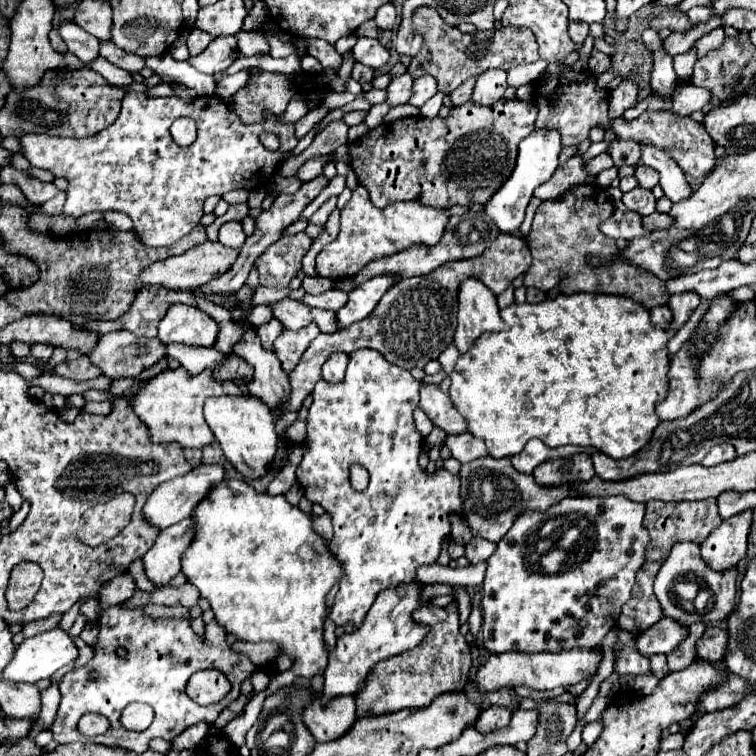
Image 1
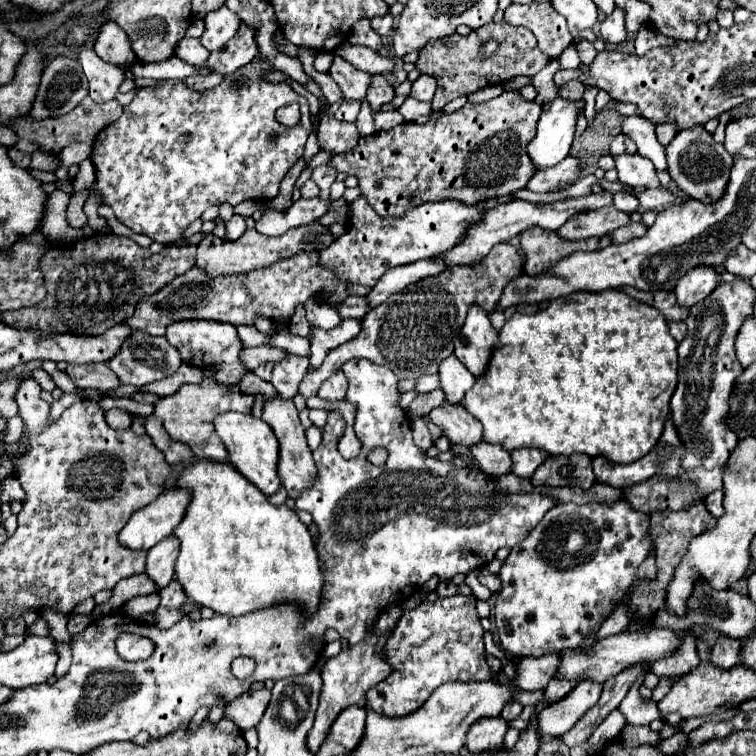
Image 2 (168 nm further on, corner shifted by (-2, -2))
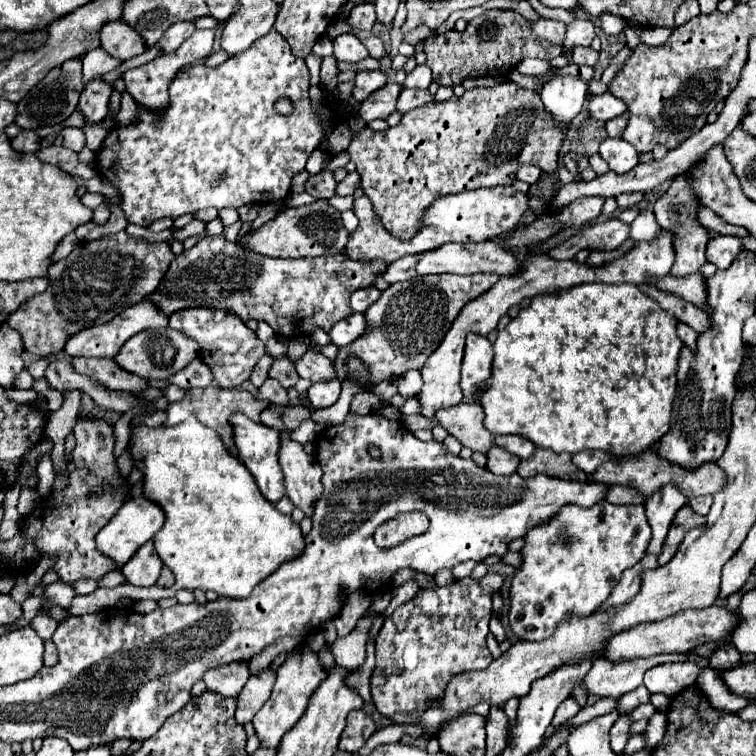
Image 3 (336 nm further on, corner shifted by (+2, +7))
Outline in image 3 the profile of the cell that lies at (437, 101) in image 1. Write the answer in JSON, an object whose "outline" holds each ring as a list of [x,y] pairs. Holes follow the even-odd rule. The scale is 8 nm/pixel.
{"outline":[[[402,89],[400,99],[398,99],[398,111],[400,113],[408,113],[424,103],[430,103],[434,99],[434,93],[430,93],[428,89],[424,91],[416,91],[416,89]]]}

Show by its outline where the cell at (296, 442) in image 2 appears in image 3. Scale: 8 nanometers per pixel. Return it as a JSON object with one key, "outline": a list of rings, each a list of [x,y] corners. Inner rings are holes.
{"outline":[[[288,431],[280,433],[280,465],[284,471],[286,495],[290,501],[304,511],[306,517],[312,517],[312,503],[322,495],[322,469],[318,461],[304,453],[304,447],[290,439]]]}

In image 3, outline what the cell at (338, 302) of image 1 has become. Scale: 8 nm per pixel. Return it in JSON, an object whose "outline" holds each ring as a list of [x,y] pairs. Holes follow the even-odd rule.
{"outline":[[[368,287],[368,291],[360,289],[360,291],[352,293],[352,311],[364,313],[378,297],[380,297],[380,289],[376,289],[376,287]]]}

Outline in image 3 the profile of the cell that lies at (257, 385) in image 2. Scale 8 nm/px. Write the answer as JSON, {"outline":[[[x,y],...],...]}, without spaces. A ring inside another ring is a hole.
{"outline":[[[266,379],[266,383],[258,389],[258,399],[266,399],[268,403],[274,405],[284,405],[288,407],[290,399],[288,399],[288,391],[284,387],[280,387],[280,383],[276,379]]]}

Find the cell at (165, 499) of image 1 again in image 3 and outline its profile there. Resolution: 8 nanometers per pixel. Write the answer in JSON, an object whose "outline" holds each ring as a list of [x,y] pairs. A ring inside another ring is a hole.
{"outline":[[[136,497],[136,499],[126,501],[124,507],[120,507],[120,511],[116,511],[116,515],[100,529],[100,533],[96,535],[96,545],[102,551],[102,555],[112,559],[116,563],[116,567],[122,569],[128,563],[128,559],[146,541],[150,541],[156,535],[156,531],[162,525],[164,525],[164,511],[156,503],[152,503],[152,501],[144,499],[144,497]]]}

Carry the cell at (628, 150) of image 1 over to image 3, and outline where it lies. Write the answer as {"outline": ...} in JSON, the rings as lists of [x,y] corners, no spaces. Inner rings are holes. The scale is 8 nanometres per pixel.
{"outline":[[[628,113],[620,115],[620,119],[610,119],[610,121],[606,123],[608,135],[610,135],[610,137],[620,137],[620,135],[624,133],[624,129],[626,129],[626,123],[628,123]]]}

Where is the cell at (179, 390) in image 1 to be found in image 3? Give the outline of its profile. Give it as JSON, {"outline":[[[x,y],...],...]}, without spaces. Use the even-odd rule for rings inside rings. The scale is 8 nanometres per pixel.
{"outline":[[[212,383],[212,387],[206,387],[206,389],[190,389],[186,391],[186,397],[178,403],[170,403],[168,405],[168,421],[166,425],[176,425],[180,421],[184,421],[188,415],[196,415],[196,419],[200,423],[204,423],[206,427],[212,427],[220,439],[224,441],[226,449],[238,457],[238,449],[234,445],[234,431],[232,431],[232,425],[230,425],[230,415],[232,413],[244,413],[246,417],[250,417],[252,421],[260,421],[260,413],[268,407],[270,403],[268,401],[260,401],[256,397],[256,389],[252,391],[244,391],[242,387],[234,387],[234,389],[222,389],[218,387],[216,383]]]}

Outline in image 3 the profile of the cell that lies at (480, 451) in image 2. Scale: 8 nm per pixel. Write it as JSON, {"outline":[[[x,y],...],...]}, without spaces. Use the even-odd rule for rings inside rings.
{"outline":[[[492,447],[488,451],[488,471],[492,471],[494,475],[512,475],[516,473],[516,467],[520,465],[520,459],[500,447]]]}

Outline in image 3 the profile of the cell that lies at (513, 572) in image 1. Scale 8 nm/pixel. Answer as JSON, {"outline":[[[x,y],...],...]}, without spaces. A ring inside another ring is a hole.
{"outline":[[[608,501],[598,503],[590,509],[584,507],[562,507],[562,511],[546,525],[534,527],[524,537],[526,545],[522,549],[522,567],[516,571],[510,589],[510,613],[508,621],[512,631],[526,641],[542,641],[556,631],[560,621],[570,617],[586,617],[600,609],[608,599],[614,585],[620,581],[622,571],[634,567],[642,557],[650,541],[650,525],[642,505],[612,505]]]}

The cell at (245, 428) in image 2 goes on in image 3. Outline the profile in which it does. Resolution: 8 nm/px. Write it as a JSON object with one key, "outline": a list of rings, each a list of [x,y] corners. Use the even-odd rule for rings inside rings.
{"outline":[[[242,413],[232,415],[230,423],[234,427],[234,441],[236,441],[236,447],[240,451],[240,461],[246,465],[246,469],[256,479],[256,485],[258,485],[260,493],[270,503],[278,503],[286,495],[286,491],[284,491],[284,475],[282,475],[282,469],[280,469],[280,463],[278,463],[280,433],[276,429],[272,429],[272,427],[262,425],[262,423],[254,423],[252,419],[248,419]]]}

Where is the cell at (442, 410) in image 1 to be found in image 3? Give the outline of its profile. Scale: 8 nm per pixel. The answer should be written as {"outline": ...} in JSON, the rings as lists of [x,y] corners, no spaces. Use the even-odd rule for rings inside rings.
{"outline":[[[460,403],[436,413],[438,423],[464,447],[486,453],[494,445],[494,435],[484,427],[484,411],[478,403]]]}

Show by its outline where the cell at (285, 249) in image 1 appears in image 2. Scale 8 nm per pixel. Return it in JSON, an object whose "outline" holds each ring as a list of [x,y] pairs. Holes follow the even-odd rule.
{"outline":[[[298,252],[288,260],[278,260],[278,264],[270,264],[268,268],[258,268],[252,272],[244,272],[238,276],[220,276],[208,278],[200,268],[190,268],[182,276],[176,276],[172,284],[164,286],[160,292],[152,296],[142,296],[140,304],[136,304],[136,312],[128,324],[132,330],[142,330],[152,336],[164,336],[166,326],[178,320],[206,318],[206,320],[224,320],[234,326],[238,324],[254,324],[256,316],[266,316],[276,322],[284,322],[294,314],[294,306],[306,302],[306,298],[322,294],[328,304],[338,304],[346,298],[346,284],[338,282],[332,272],[318,266],[318,252]]]}

